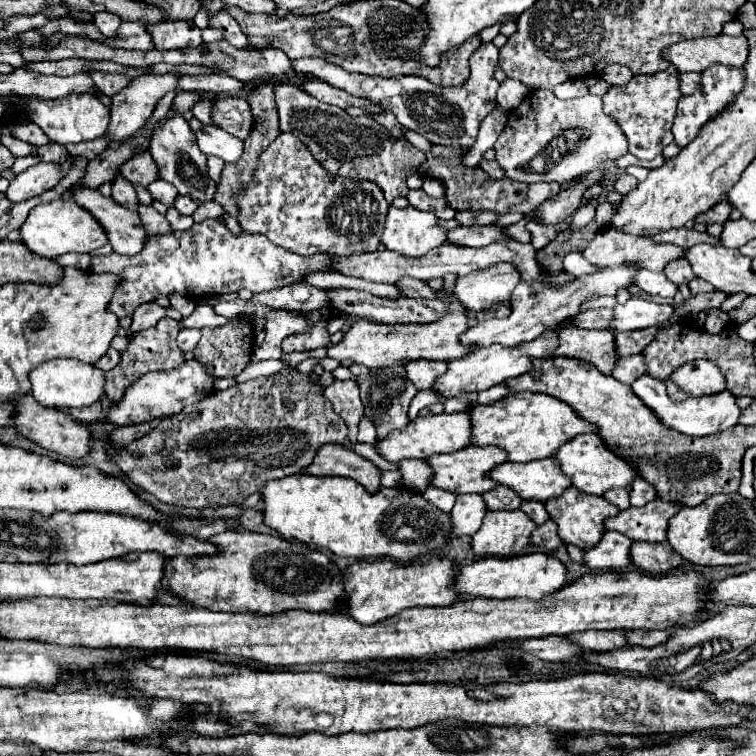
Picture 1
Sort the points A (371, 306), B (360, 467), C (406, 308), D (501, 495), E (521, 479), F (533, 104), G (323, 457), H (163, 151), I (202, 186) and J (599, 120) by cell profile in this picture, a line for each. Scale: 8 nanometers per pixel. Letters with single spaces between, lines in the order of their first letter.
A C
B G
D
E
F J
H I

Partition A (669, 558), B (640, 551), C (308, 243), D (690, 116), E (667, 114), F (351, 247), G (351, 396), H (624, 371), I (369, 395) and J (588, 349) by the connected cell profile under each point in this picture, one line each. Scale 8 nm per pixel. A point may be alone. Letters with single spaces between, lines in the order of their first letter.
A B
C F
D
E
G
H
I
J

